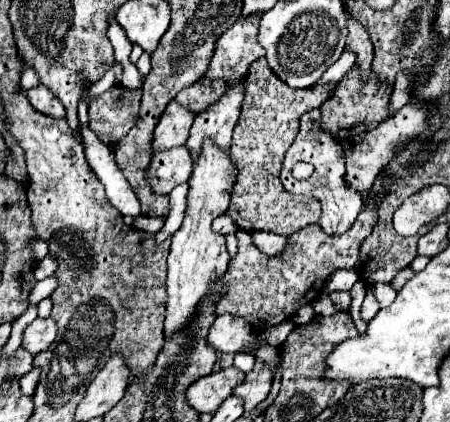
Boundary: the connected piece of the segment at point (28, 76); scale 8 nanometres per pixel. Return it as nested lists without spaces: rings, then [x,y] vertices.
[[[23,66],[19,86],[27,92],[27,90],[31,90],[31,88],[37,86],[37,84],[39,84],[39,76],[37,76],[37,72],[33,72],[33,68],[29,68],[29,66]]]

